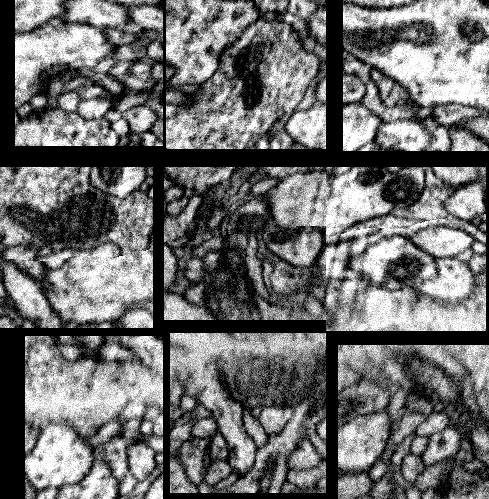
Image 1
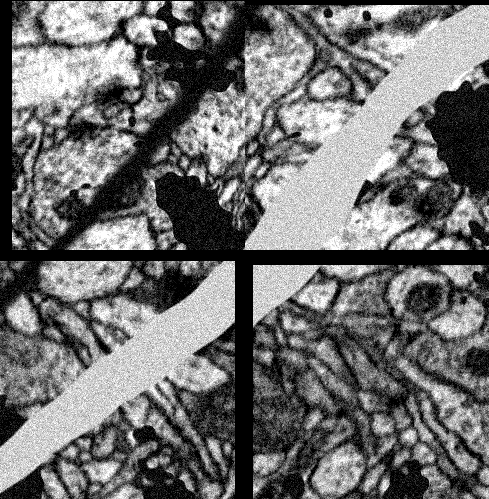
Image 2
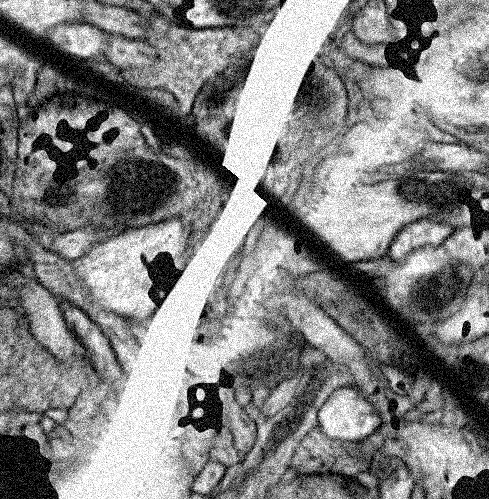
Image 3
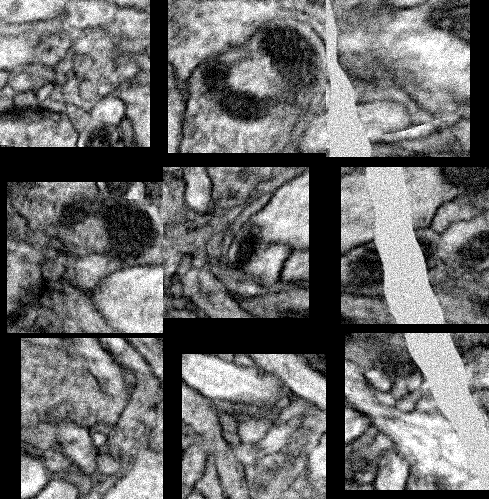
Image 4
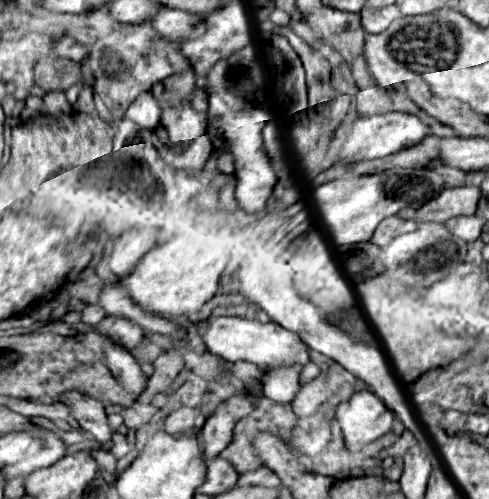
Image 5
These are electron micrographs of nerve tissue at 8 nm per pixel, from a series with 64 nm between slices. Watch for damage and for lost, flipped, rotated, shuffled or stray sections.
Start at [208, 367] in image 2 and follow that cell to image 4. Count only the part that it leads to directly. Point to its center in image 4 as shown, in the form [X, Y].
[218, 380]

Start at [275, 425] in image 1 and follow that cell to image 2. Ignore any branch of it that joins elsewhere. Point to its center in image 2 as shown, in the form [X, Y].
[262, 464]

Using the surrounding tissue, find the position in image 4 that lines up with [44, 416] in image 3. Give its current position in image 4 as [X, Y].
[93, 431]

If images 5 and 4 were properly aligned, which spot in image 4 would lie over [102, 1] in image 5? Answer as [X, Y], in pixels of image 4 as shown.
[74, 6]

